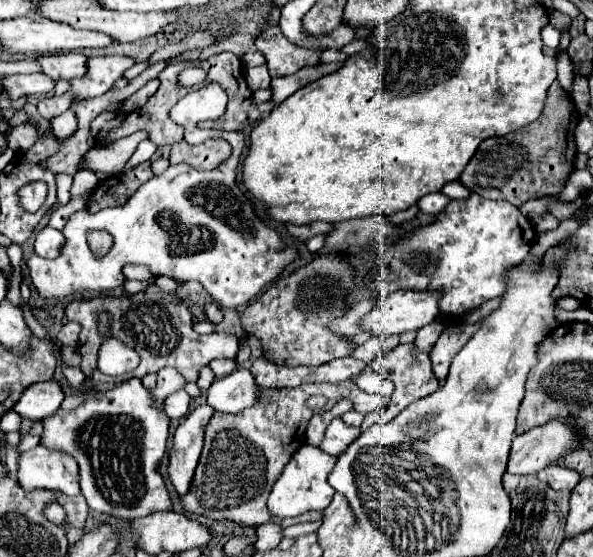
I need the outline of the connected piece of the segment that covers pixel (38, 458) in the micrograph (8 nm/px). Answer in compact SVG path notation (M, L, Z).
M35 447L19 457L17 483L23 491L51 489L65 495L79 495L79 467L69 455L59 455L45 451L45 447Z

